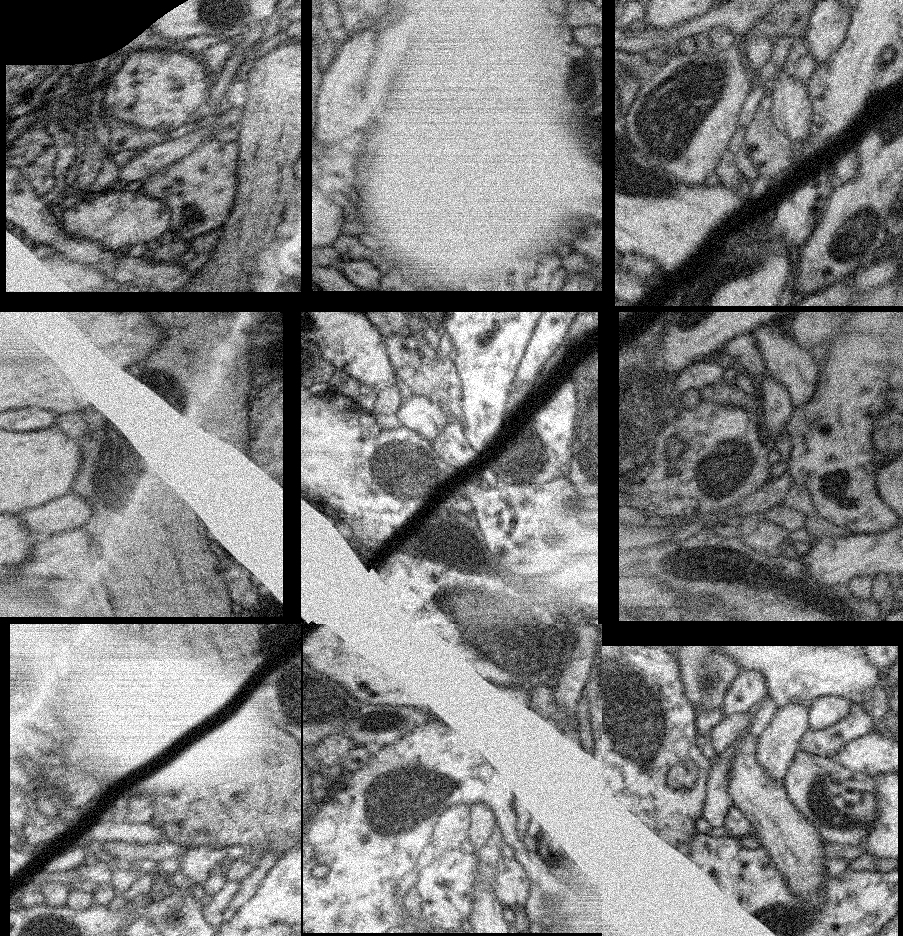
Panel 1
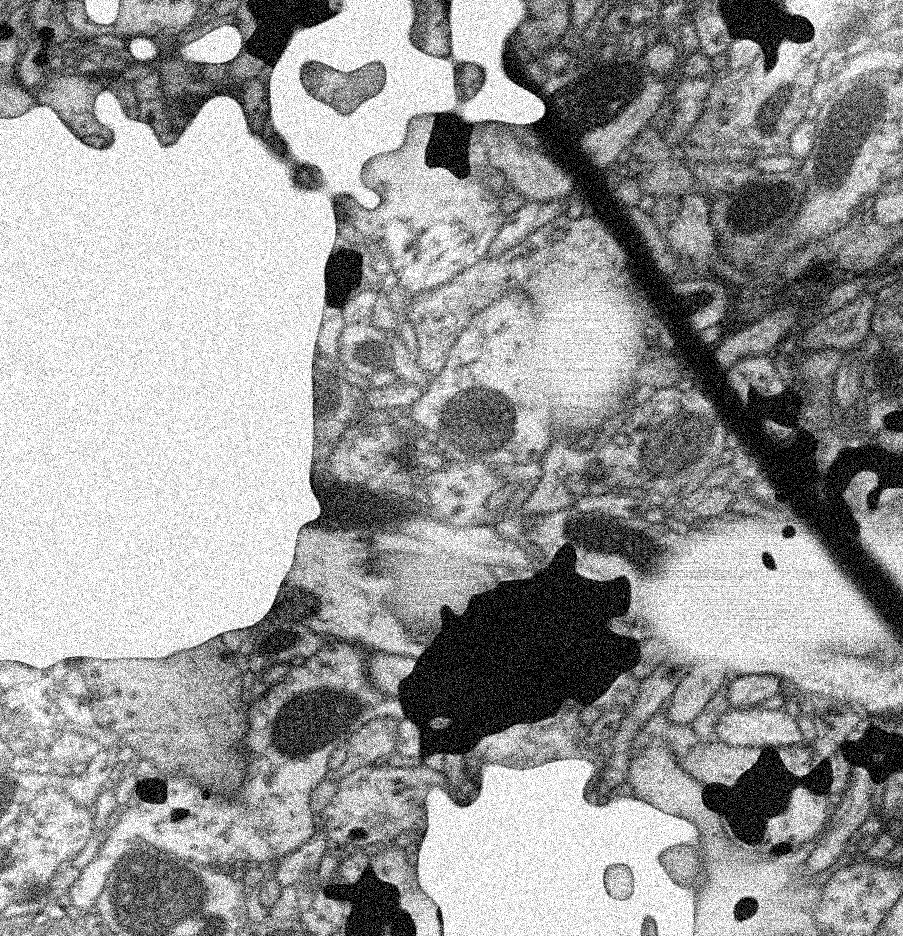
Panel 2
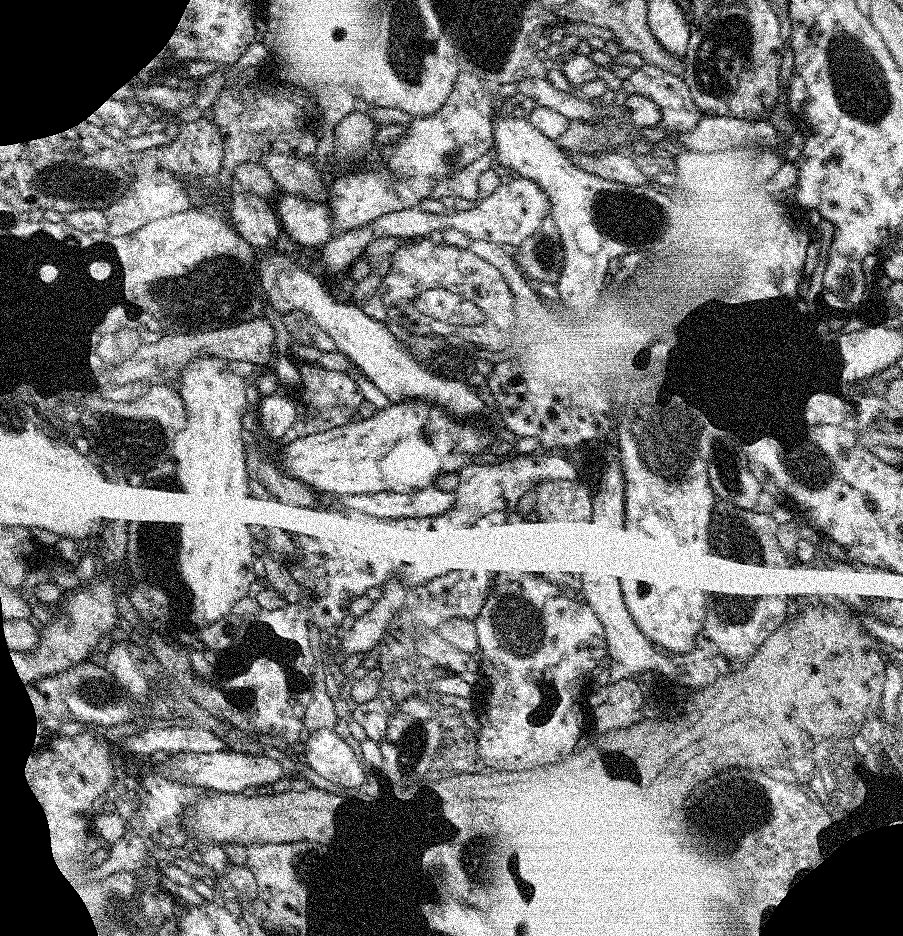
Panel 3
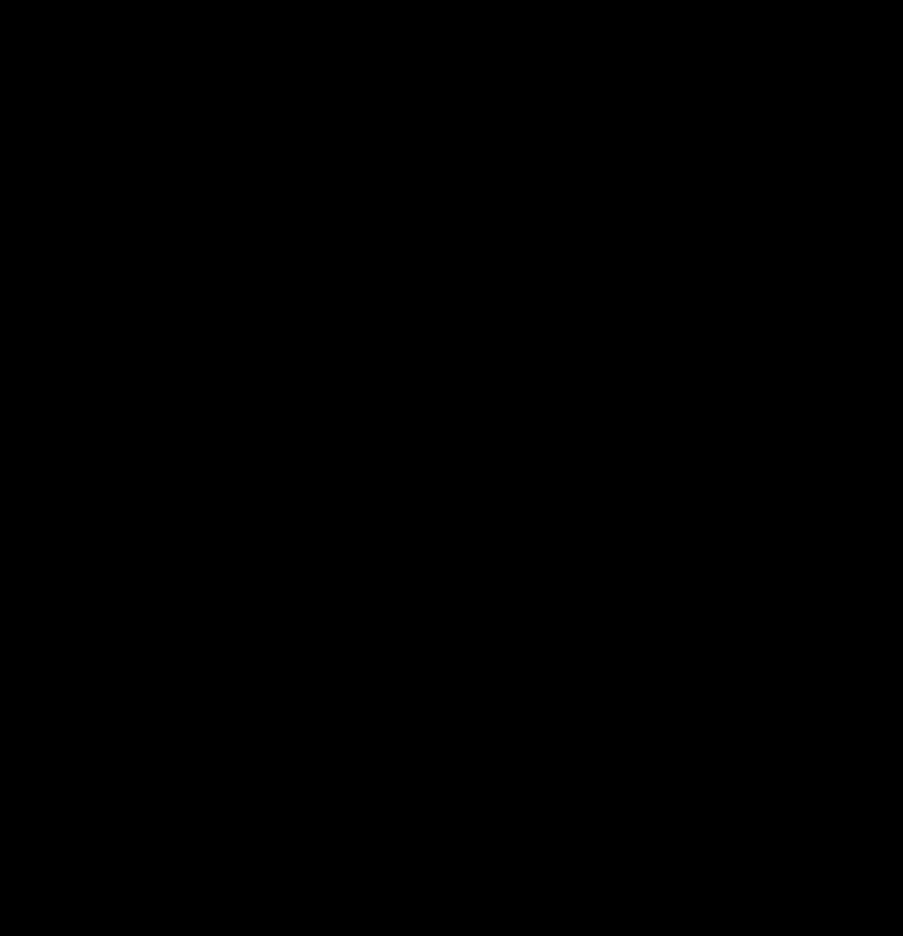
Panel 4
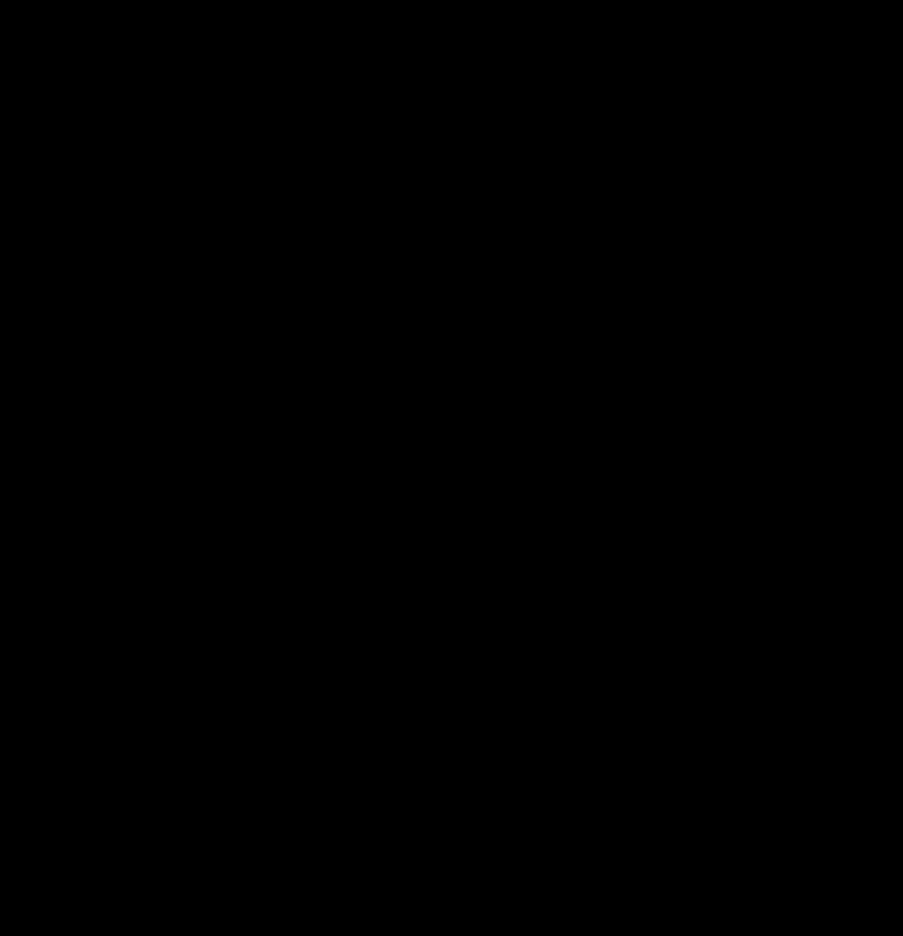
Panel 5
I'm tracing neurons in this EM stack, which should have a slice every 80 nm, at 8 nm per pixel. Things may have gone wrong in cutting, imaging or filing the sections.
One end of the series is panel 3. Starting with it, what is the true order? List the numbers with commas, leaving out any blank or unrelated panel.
3, 1, 2

